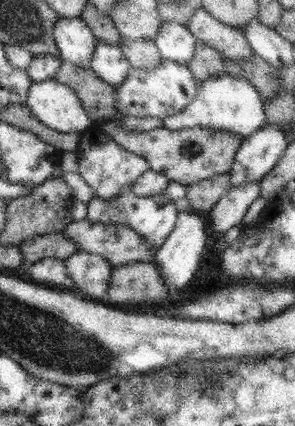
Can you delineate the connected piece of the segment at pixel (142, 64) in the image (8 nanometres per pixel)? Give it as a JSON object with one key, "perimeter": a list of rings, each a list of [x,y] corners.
{"perimeter":[[[122,37],[121,47],[124,57],[135,68],[155,68],[161,61],[159,49],[151,39],[129,39]]]}

